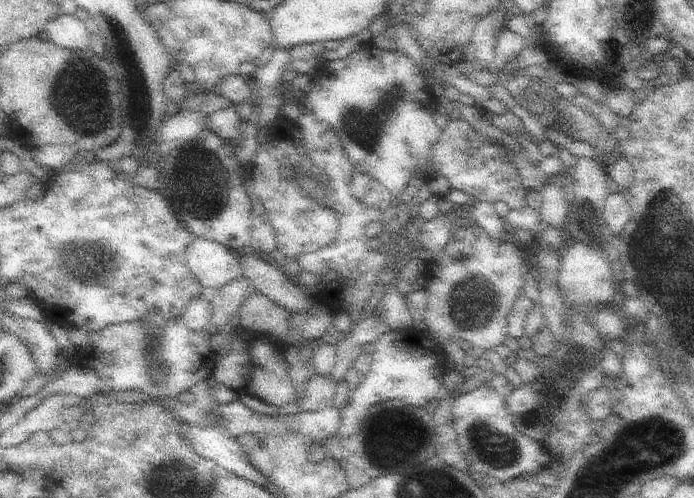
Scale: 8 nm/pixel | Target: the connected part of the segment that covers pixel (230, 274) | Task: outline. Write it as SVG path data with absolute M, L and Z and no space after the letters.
M195 237L187 247L187 264L209 295L243 276L240 260L227 247L203 237Z

